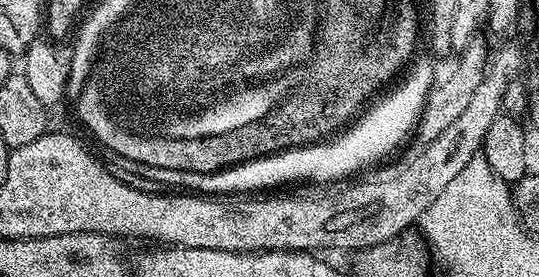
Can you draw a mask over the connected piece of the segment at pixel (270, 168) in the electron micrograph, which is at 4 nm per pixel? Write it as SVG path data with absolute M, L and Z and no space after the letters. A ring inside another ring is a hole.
M421 55L407 79L407 83L403 85L403 89L396 92L388 92L384 94L377 102L374 102L353 124L349 125L339 136L335 138L320 141L301 146L292 146L288 149L279 150L270 155L255 157L249 161L238 163L226 169L220 169L215 172L187 172L185 170L171 170L167 168L144 168L143 174L147 178L153 179L157 183L163 185L171 185L173 187L189 187L192 192L201 195L228 196L227 193L239 193L235 195L249 195L251 191L273 191L275 187L287 185L289 183L331 183L339 179L343 179L361 169L365 169L377 163L389 155L393 154L402 144L408 142L412 136L414 129L419 124L419 119L423 113L424 103L428 99L428 95L433 90L437 79L431 75L431 61L429 55Z

